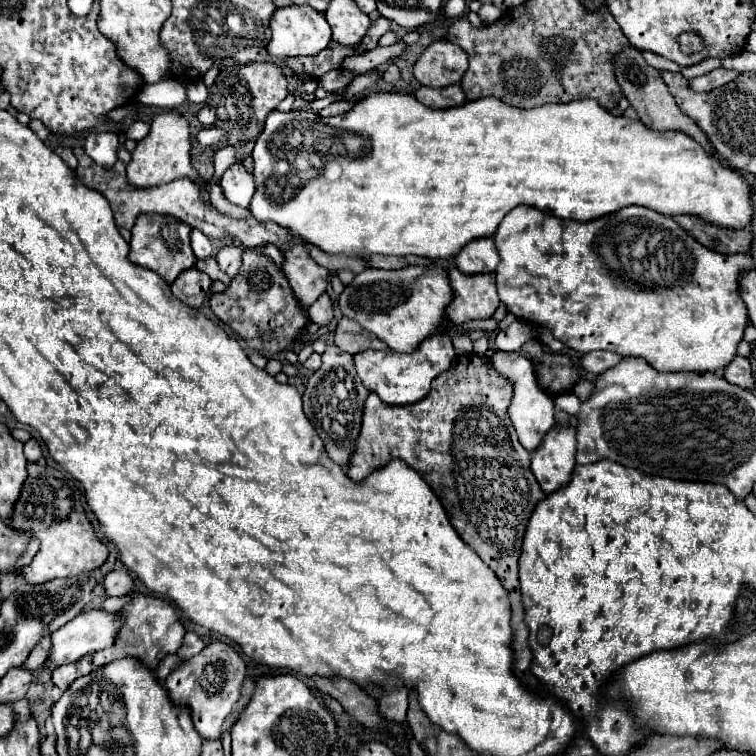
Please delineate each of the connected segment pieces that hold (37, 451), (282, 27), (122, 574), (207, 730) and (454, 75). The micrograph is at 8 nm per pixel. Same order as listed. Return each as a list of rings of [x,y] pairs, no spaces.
[[[30,439],[30,441],[24,445],[24,455],[26,455],[28,463],[36,463],[36,461],[40,461],[40,457],[42,457],[42,449],[40,445],[38,445],[36,439]]]
[[[290,5],[290,7],[282,7],[276,9],[272,21],[270,21],[270,29],[272,29],[272,39],[268,43],[268,53],[272,57],[298,57],[298,55],[316,55],[322,49],[328,47],[332,33],[330,33],[330,25],[326,23],[322,13],[316,13],[314,9],[306,7],[306,5]]]
[[[114,569],[104,579],[108,597],[122,597],[134,591],[134,577],[126,569]]]
[[[214,641],[196,657],[180,663],[176,671],[170,673],[164,687],[168,689],[174,705],[186,707],[190,711],[194,727],[202,739],[218,739],[224,719],[232,713],[232,707],[240,697],[240,685],[244,677],[246,665],[240,655],[230,645]]]
[[[434,41],[414,65],[414,77],[426,87],[448,87],[460,83],[468,69],[466,53],[450,41]]]

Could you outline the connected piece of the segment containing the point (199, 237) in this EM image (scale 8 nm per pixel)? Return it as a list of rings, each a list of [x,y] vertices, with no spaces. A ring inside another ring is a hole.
[[[198,229],[192,231],[192,249],[194,249],[194,255],[196,255],[198,259],[206,259],[206,257],[210,257],[210,253],[212,253],[210,239],[206,239],[206,235],[200,233]]]

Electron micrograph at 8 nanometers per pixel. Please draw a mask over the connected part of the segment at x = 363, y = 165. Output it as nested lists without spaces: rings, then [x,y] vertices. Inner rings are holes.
[[[374,93],[360,103],[354,105],[354,109],[346,115],[328,117],[322,119],[318,113],[312,111],[272,111],[266,117],[266,125],[262,131],[262,137],[256,139],[254,151],[252,151],[252,163],[254,163],[254,181],[256,181],[256,193],[250,203],[250,213],[258,221],[274,221],[292,233],[298,233],[308,243],[318,245],[326,253],[344,253],[354,257],[368,257],[374,253],[380,255],[418,255],[428,259],[450,259],[454,257],[468,241],[480,239],[480,237],[492,237],[504,219],[508,211],[512,211],[518,205],[536,207],[542,213],[550,213],[552,217],[562,219],[574,219],[574,221],[592,221],[602,215],[614,213],[628,205],[640,205],[654,209],[656,213],[662,213],[666,217],[674,215],[694,215],[702,217],[702,221],[708,221],[718,227],[728,229],[748,229],[754,219],[754,205],[750,201],[752,197],[752,185],[746,181],[742,173],[736,169],[726,167],[714,153],[708,153],[700,143],[690,139],[686,133],[670,131],[670,133],[658,133],[638,119],[630,117],[616,117],[602,109],[596,101],[582,99],[582,101],[570,101],[566,105],[542,105],[538,109],[518,109],[510,107],[494,97],[478,99],[464,103],[462,107],[452,109],[430,109],[422,105],[412,95],[402,93]]]

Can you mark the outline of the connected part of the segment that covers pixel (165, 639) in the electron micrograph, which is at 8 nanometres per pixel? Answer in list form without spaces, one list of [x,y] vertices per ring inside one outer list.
[[[132,593],[132,601],[124,607],[126,617],[124,617],[124,625],[116,637],[114,647],[104,649],[94,653],[94,665],[102,667],[108,665],[114,659],[122,659],[122,657],[134,657],[138,659],[142,665],[146,665],[148,669],[156,669],[158,663],[170,655],[176,653],[178,647],[182,645],[182,637],[184,637],[184,627],[182,623],[178,623],[176,611],[174,607],[158,597],[148,597],[148,595],[136,595]]]

